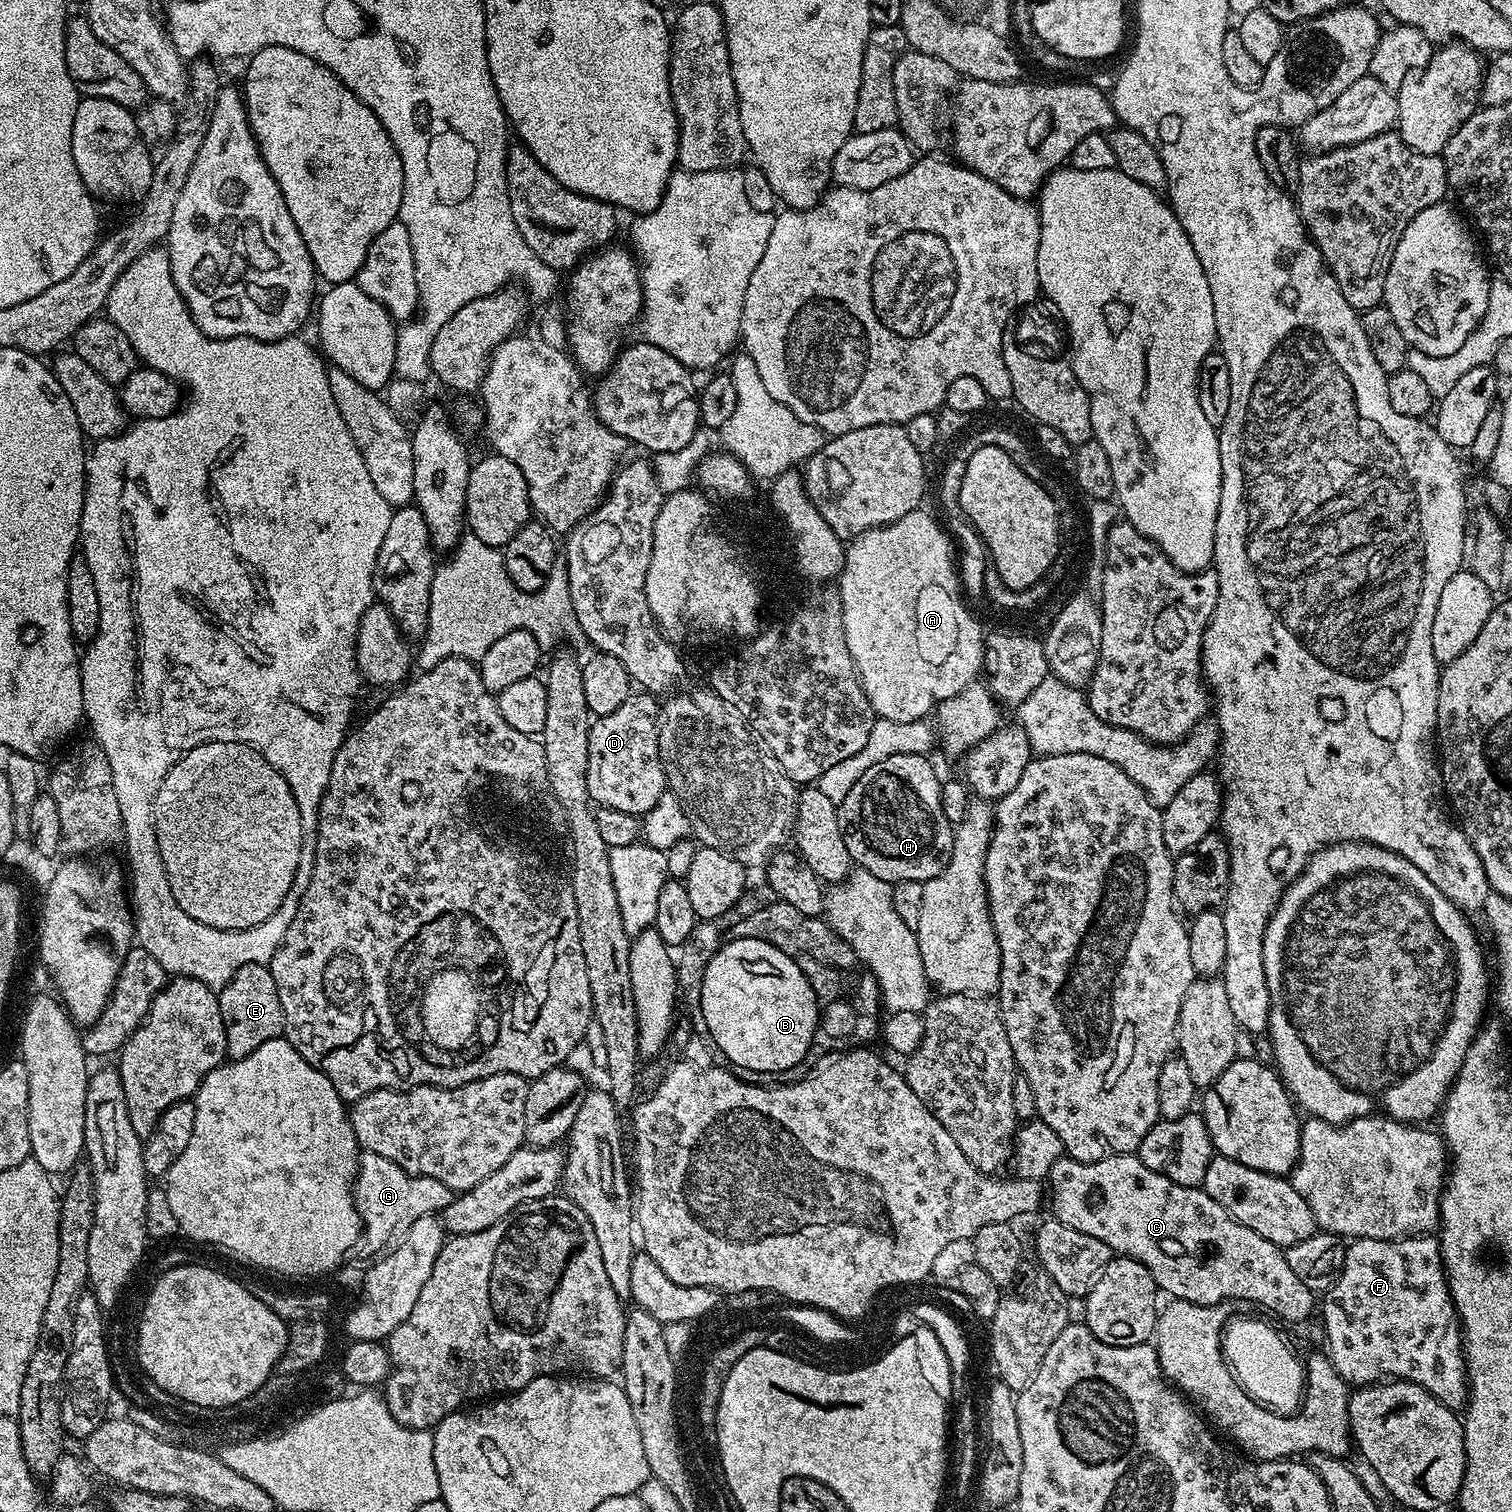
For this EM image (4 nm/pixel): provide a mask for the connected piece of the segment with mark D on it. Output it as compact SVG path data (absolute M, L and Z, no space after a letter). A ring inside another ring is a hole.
M652 694L629 695L610 714L599 717L589 730L588 790L601 808L622 810L637 818L666 794L668 776L656 747L658 700Z

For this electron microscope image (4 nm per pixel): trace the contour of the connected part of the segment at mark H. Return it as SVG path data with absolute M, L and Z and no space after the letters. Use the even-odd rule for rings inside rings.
M890 754L890 758L882 758L882 762L874 762L854 786L846 794L846 798L839 801L837 814L838 826L840 827L842 838L845 839L846 849L849 850L849 857L853 865L859 866L863 871L874 874L874 878L882 878L889 882L898 880L933 880L940 871L948 865L948 860L952 857L952 838L954 835L953 821L948 821L948 816L944 813L944 804L940 801L940 780L936 777L936 772L927 764L927 759L918 754Z

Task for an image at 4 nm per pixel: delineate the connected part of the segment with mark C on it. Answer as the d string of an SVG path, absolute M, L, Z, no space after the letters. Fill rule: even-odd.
M1065 1154L1054 1162L1054 1166L1047 1174L1046 1184L1049 1189L1052 1187L1052 1196L1050 1192L1050 1202L1052 1198L1051 1215L1055 1219L1062 1221L1066 1226L1074 1226L1074 1230L1082 1230L1082 1234L1090 1234L1090 1238L1098 1238L1098 1242L1106 1242L1106 1246L1110 1246L1110 1250L1116 1256L1129 1256L1138 1262L1142 1262L1142 1266L1146 1266L1146 1270L1150 1270L1157 1289L1161 1293L1169 1292L1167 1294L1169 1297L1194 1302L1195 1304L1223 1304L1225 1302L1237 1302L1236 1300L1249 1300L1252 1304L1261 1304L1262 1307L1269 1308L1274 1315L1281 1316L1282 1319L1289 1320L1292 1324L1300 1324L1303 1320L1310 1319L1312 1311L1315 1308L1317 1311L1317 1297L1300 1281L1298 1274L1294 1274L1294 1270L1290 1270L1290 1262L1285 1249L1278 1247L1266 1238L1262 1238L1262 1234L1254 1234L1254 1230L1250 1230L1239 1224L1237 1220L1233 1220L1230 1214L1226 1214L1226 1210L1222 1210L1222 1206L1218 1206L1218 1202L1214 1202L1214 1198L1210 1198L1210 1194L1204 1192L1203 1187L1178 1186L1178 1182L1170 1182L1170 1178L1150 1170L1140 1161L1139 1155L1107 1156L1101 1160L1083 1164ZM1095 1192L1097 1200L1088 1201Z

